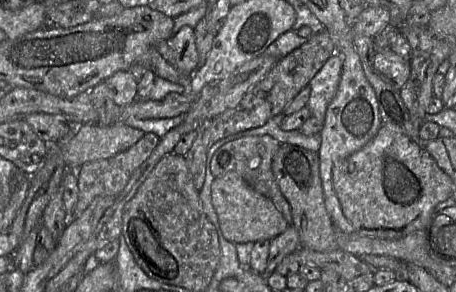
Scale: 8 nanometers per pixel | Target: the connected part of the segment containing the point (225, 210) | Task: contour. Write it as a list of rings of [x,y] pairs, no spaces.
[[[236,172],[215,177],[211,185],[212,203],[224,238],[234,244],[272,240],[283,233],[289,224],[267,197],[251,188]]]

